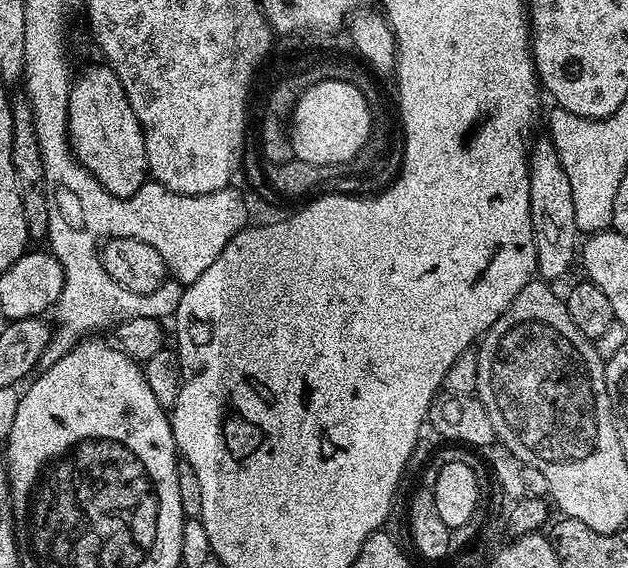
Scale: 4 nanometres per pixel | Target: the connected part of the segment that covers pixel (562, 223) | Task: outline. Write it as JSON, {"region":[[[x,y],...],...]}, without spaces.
{"region":[[[543,138],[531,145],[528,157],[530,174],[530,218],[531,230],[535,238],[536,269],[539,277],[556,282],[570,268],[574,252],[578,250],[580,233],[574,213],[574,198],[571,193],[570,178],[558,158],[551,139]]]}

